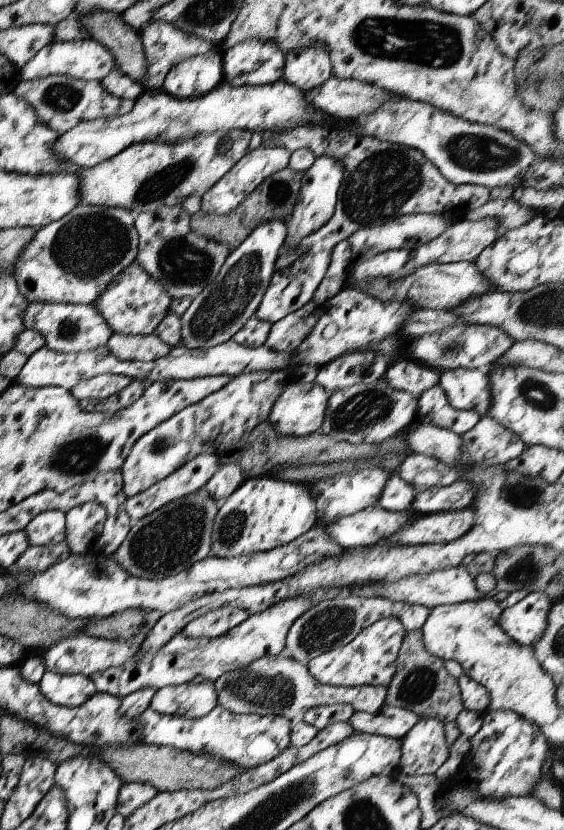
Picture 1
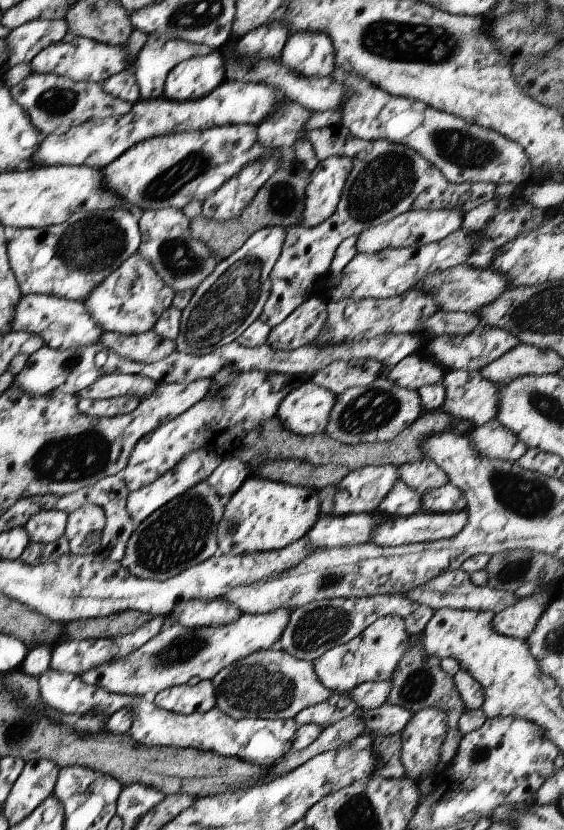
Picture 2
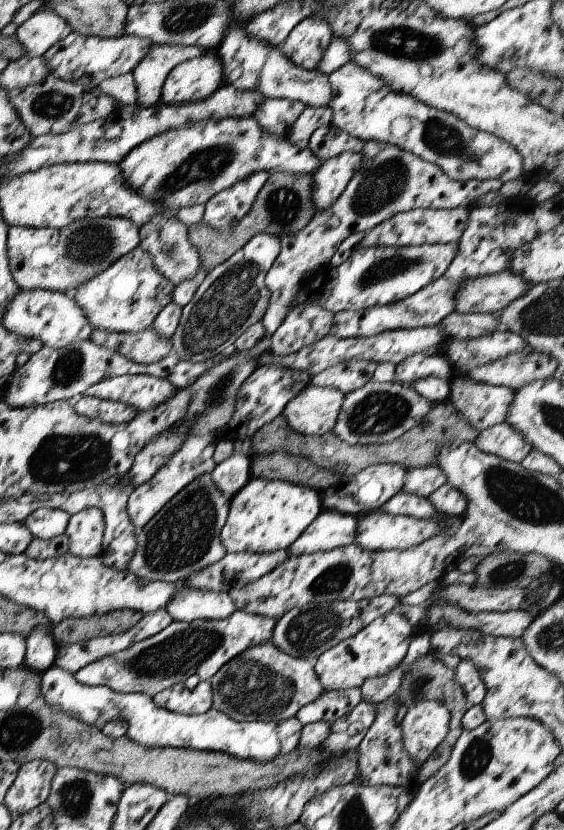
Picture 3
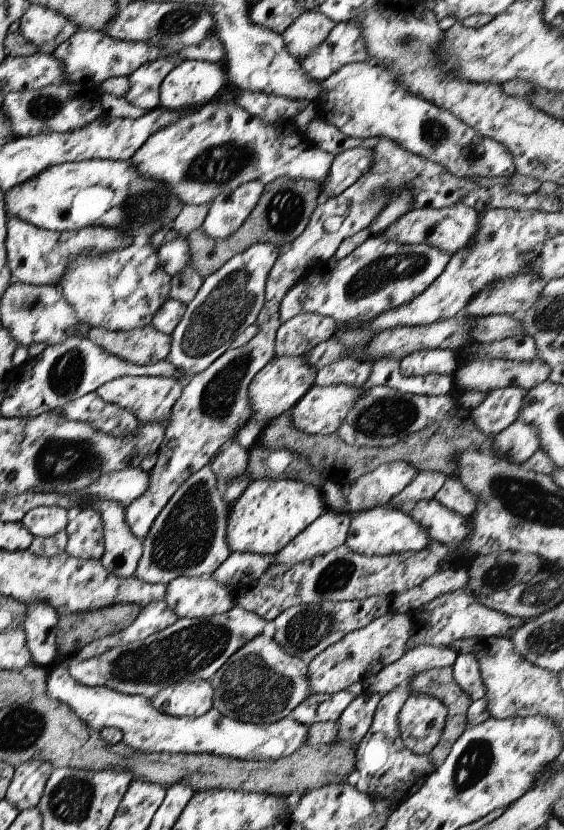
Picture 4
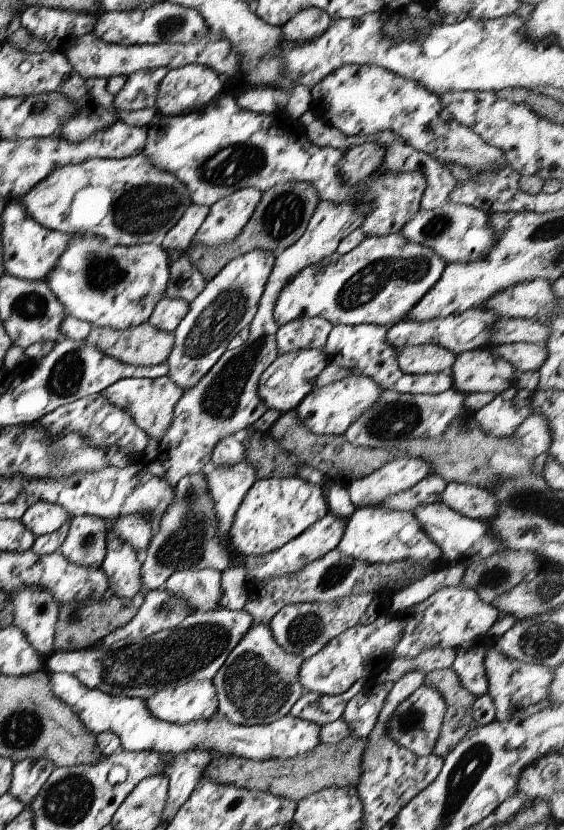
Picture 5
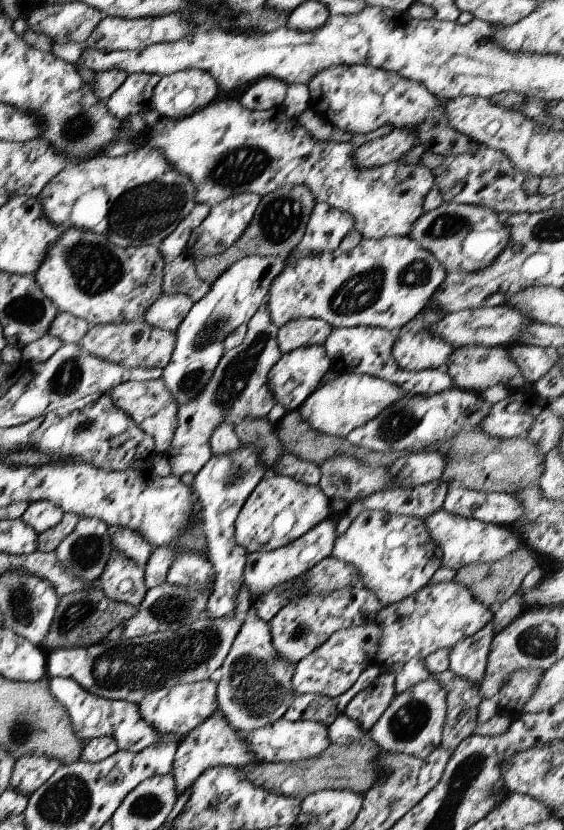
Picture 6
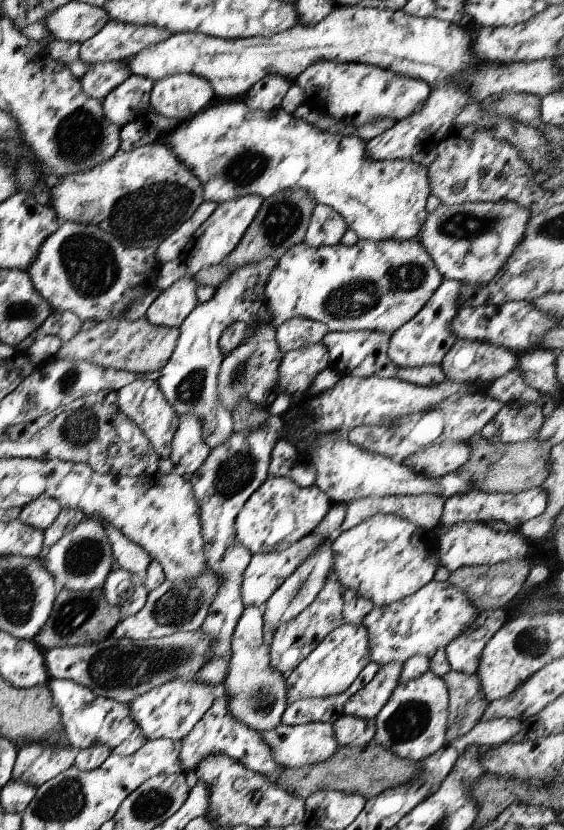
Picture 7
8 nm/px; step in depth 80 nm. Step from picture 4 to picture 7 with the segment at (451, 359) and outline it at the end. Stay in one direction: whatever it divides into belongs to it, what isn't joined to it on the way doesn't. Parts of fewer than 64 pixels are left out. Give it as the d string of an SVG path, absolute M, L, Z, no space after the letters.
M441 279L435 292L427 299L423 308L415 313L403 326L390 334L386 355L398 367L420 367L423 365L439 365L447 354L456 336L451 330L451 322L459 310L457 300L460 282Z

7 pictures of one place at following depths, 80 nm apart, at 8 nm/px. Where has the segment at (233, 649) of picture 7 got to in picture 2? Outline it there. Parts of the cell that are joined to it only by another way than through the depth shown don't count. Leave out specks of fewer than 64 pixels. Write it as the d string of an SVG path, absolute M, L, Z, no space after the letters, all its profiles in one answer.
M273 648L254 652L235 663L231 663L219 670L210 681L215 695L216 707L223 714L235 720L242 718L293 719L300 710L322 703L335 692L325 688L317 680L310 662L293 658L289 653Z

